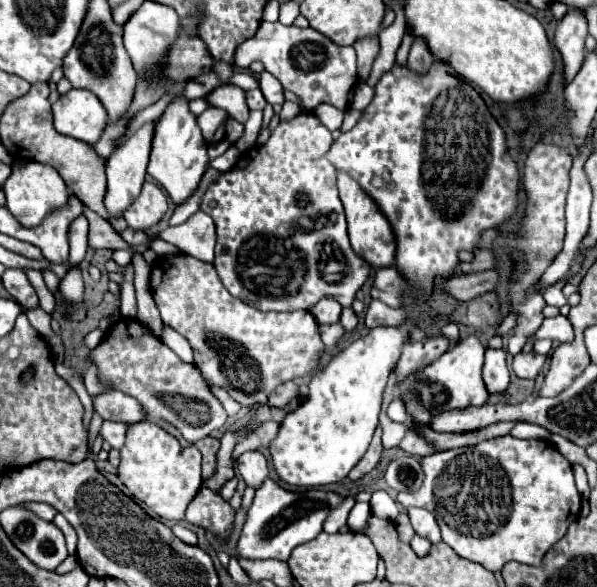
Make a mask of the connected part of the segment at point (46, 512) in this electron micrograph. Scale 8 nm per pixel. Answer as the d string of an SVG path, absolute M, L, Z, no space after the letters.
M30 501L30 503L20 503L22 507L28 507L28 511L36 513L38 517L46 519L46 521L52 521L54 515L56 515L56 509L52 505L44 505L44 503L36 503L36 501Z

